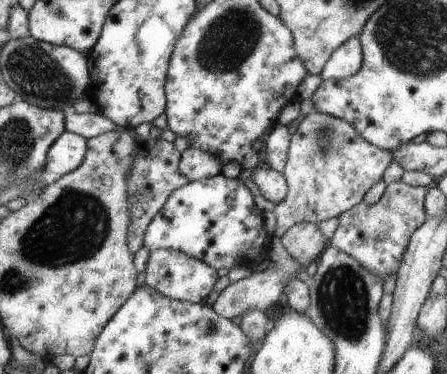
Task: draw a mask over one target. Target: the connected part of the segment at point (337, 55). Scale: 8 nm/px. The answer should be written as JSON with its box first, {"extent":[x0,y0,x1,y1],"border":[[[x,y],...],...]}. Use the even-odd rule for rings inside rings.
{"extent":[319,35,362,80],"border":[[[358,35],[350,36],[344,44],[340,44],[324,64],[319,73],[322,80],[344,80],[354,76],[361,68],[362,54]]]}

